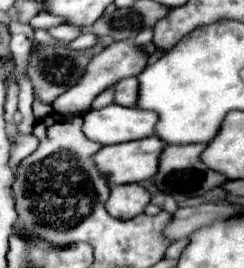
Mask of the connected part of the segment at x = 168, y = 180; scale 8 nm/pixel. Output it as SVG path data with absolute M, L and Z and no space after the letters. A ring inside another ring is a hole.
M182 144L182 146L166 146L166 148L162 150L162 154L160 154L158 172L156 172L156 174L154 174L154 178L152 178L154 186L156 186L158 190L166 192L166 194L172 194L172 196L202 196L202 194L206 194L208 190L212 190L212 188L216 188L216 186L224 184L224 182L226 182L226 178L224 178L224 176L218 176L216 172L210 172L210 170L208 170L208 168L202 164L202 160L200 160L202 148L204 148L204 144Z

